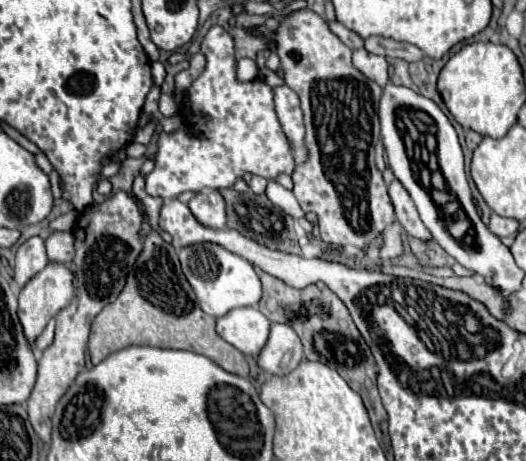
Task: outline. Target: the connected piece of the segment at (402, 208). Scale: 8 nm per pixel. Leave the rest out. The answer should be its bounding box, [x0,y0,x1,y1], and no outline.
[389,180,433,242]

